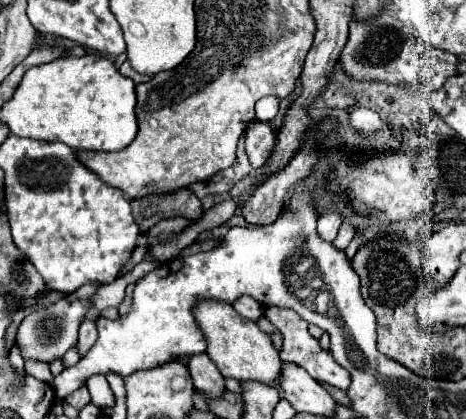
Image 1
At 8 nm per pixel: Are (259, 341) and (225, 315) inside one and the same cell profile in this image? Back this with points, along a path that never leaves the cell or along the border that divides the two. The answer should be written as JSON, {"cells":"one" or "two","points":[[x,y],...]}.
{"cells":"one","points":[[239,330]]}

